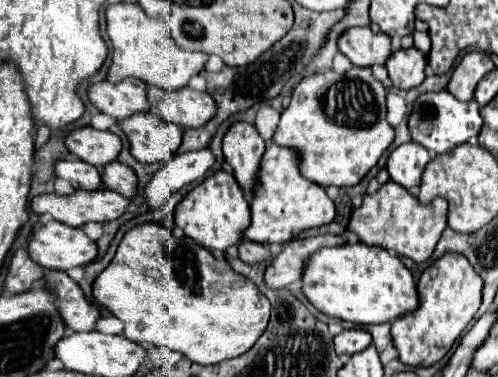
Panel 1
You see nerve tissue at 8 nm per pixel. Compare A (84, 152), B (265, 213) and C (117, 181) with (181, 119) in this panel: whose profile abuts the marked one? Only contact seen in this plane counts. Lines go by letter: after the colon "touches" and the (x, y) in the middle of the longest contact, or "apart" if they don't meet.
A: apart
B: apart
C: apart

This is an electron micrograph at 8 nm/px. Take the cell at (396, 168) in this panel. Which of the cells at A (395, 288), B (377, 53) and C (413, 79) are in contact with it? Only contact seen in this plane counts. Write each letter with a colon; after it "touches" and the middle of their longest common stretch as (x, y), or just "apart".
A: apart
B: apart
C: apart

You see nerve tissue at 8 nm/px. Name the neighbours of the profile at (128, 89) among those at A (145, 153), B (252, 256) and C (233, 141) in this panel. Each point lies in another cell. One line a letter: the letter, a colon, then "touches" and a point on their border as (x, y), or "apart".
A: touches (128, 117)
B: apart
C: apart

